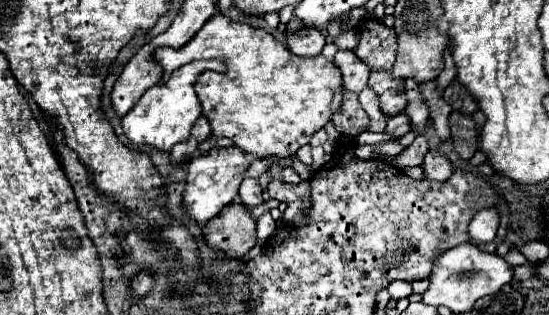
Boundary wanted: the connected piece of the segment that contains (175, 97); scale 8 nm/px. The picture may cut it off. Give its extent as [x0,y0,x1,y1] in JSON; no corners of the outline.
[122,59,226,151]

